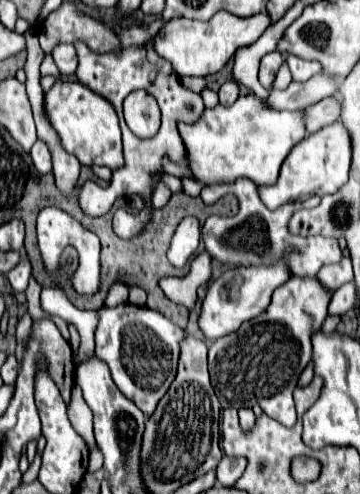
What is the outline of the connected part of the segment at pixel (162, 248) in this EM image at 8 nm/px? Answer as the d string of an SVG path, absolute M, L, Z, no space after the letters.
M174 193L172 199L168 201L168 205L162 209L162 211L156 211L154 209L154 217L150 221L150 225L146 227L146 233L142 233L140 237L134 237L130 241L124 241L124 239L118 239L112 231L112 215L114 215L114 209L104 215L102 219L90 219L86 215L82 215L82 211L78 211L78 203L72 201L72 205L66 207L66 213L76 217L86 229L90 229L92 233L98 235L98 239L102 239L102 289L104 289L104 297L108 293L108 287L116 281L116 279L122 279L126 285L138 285L142 287L146 293L148 293L148 307L150 309L156 309L160 311L162 315L166 315L168 319L172 319L174 323L178 323L178 327L184 327L188 325L188 309L184 305L178 305L178 303L172 303L164 291L160 289L158 281L164 279L164 277L184 277L186 275L186 269L176 269L168 257L166 257L166 251L170 247L170 241L172 241L172 235L178 227L178 223L186 217L186 215L196 215L200 221L204 221L210 213L226 213L226 215L234 215L238 211L238 201L232 199L232 197L226 197L222 199L220 203L212 205L212 207L206 207L202 203L200 197L188 197L186 193Z

